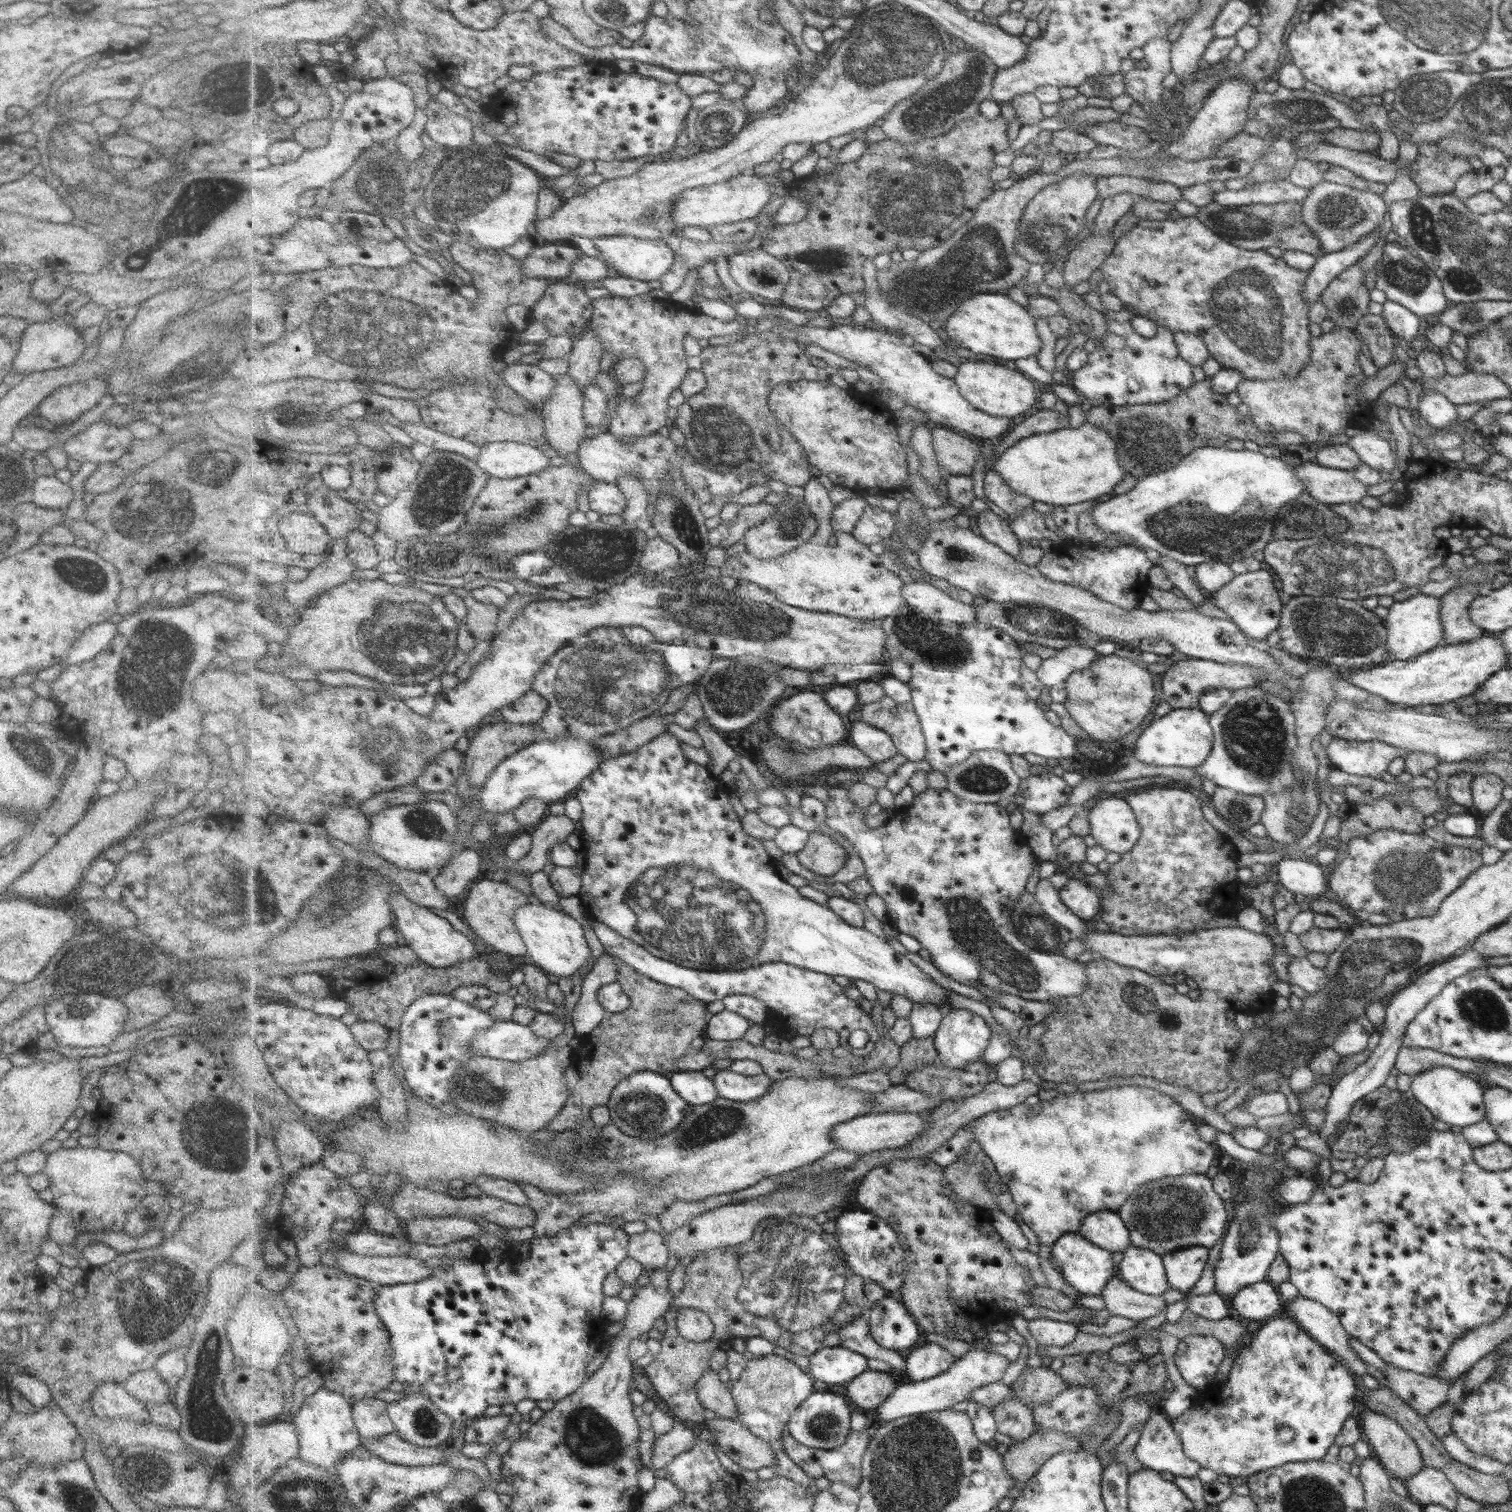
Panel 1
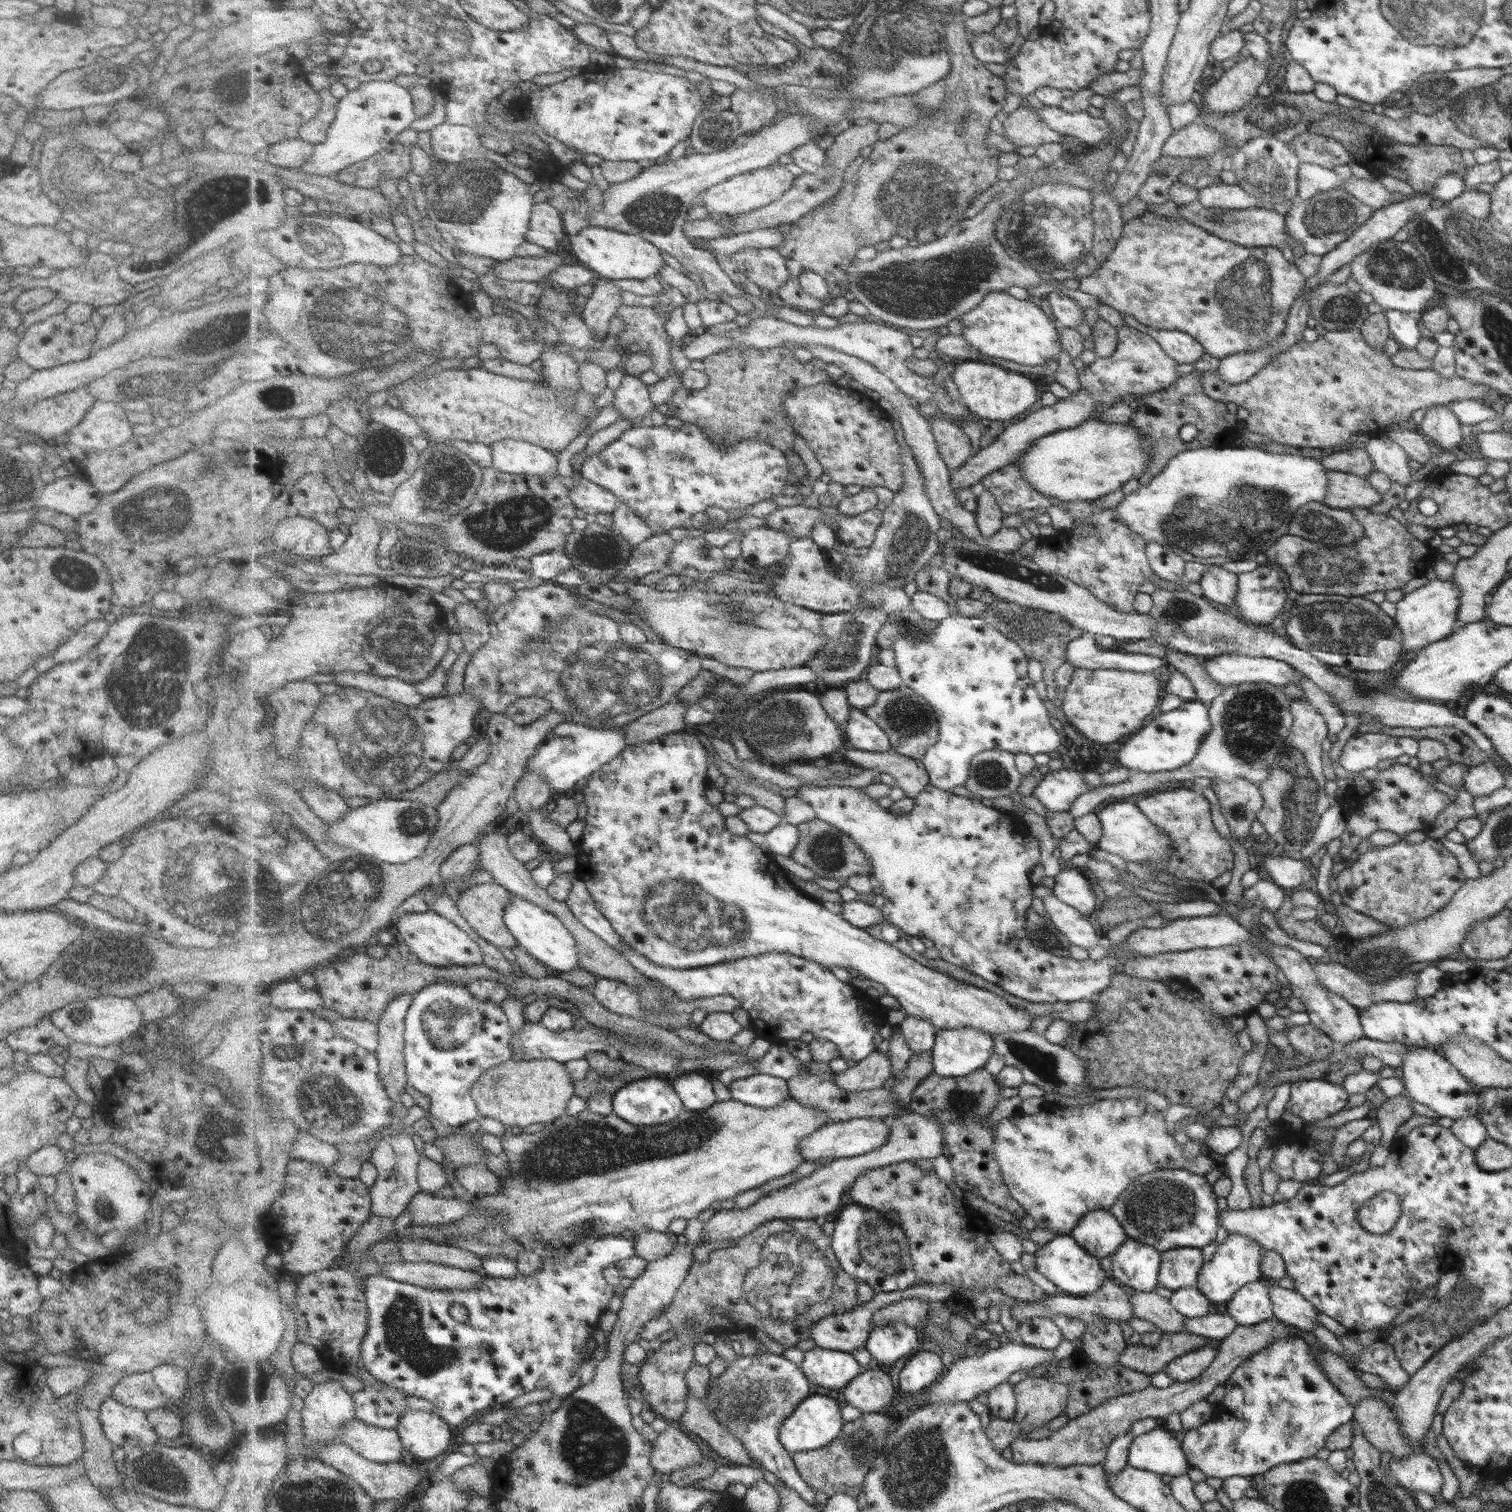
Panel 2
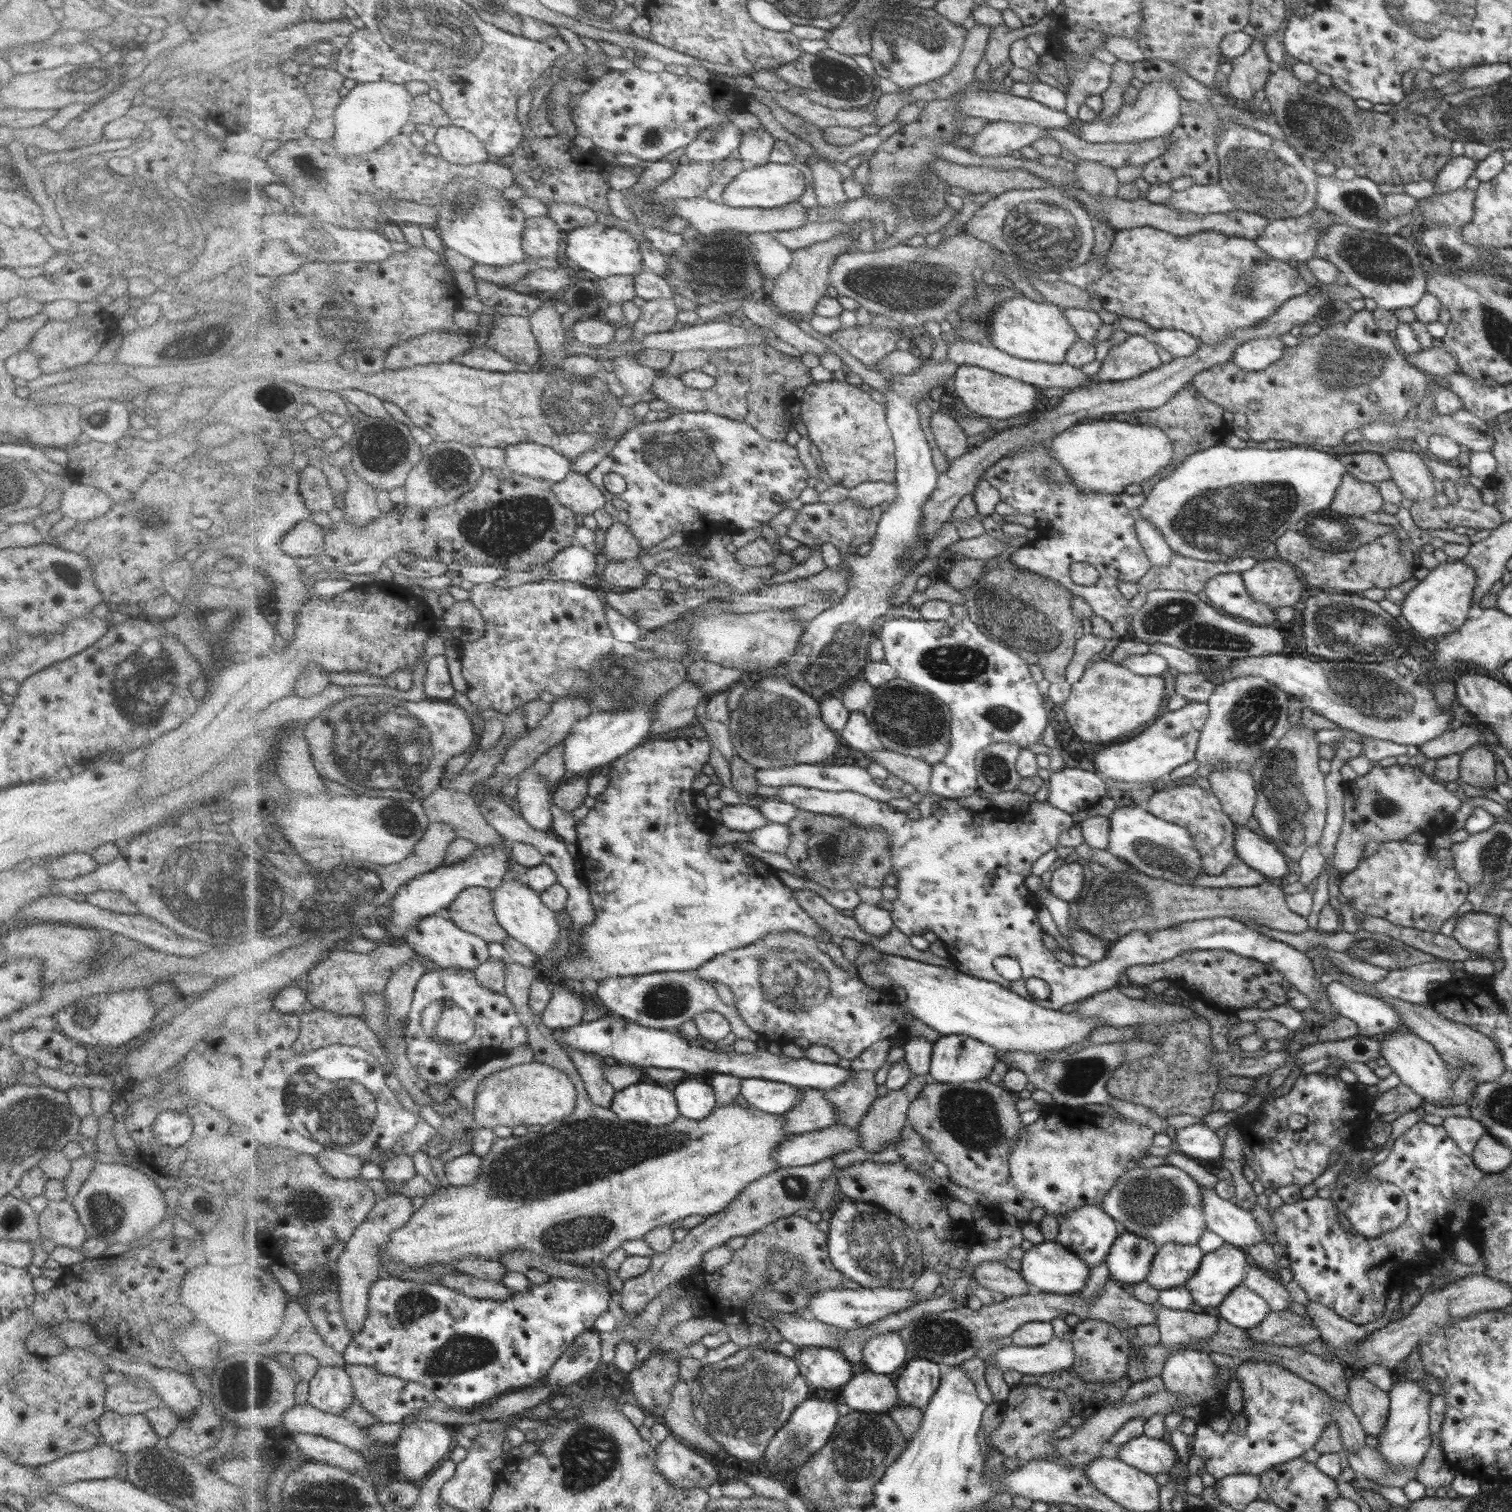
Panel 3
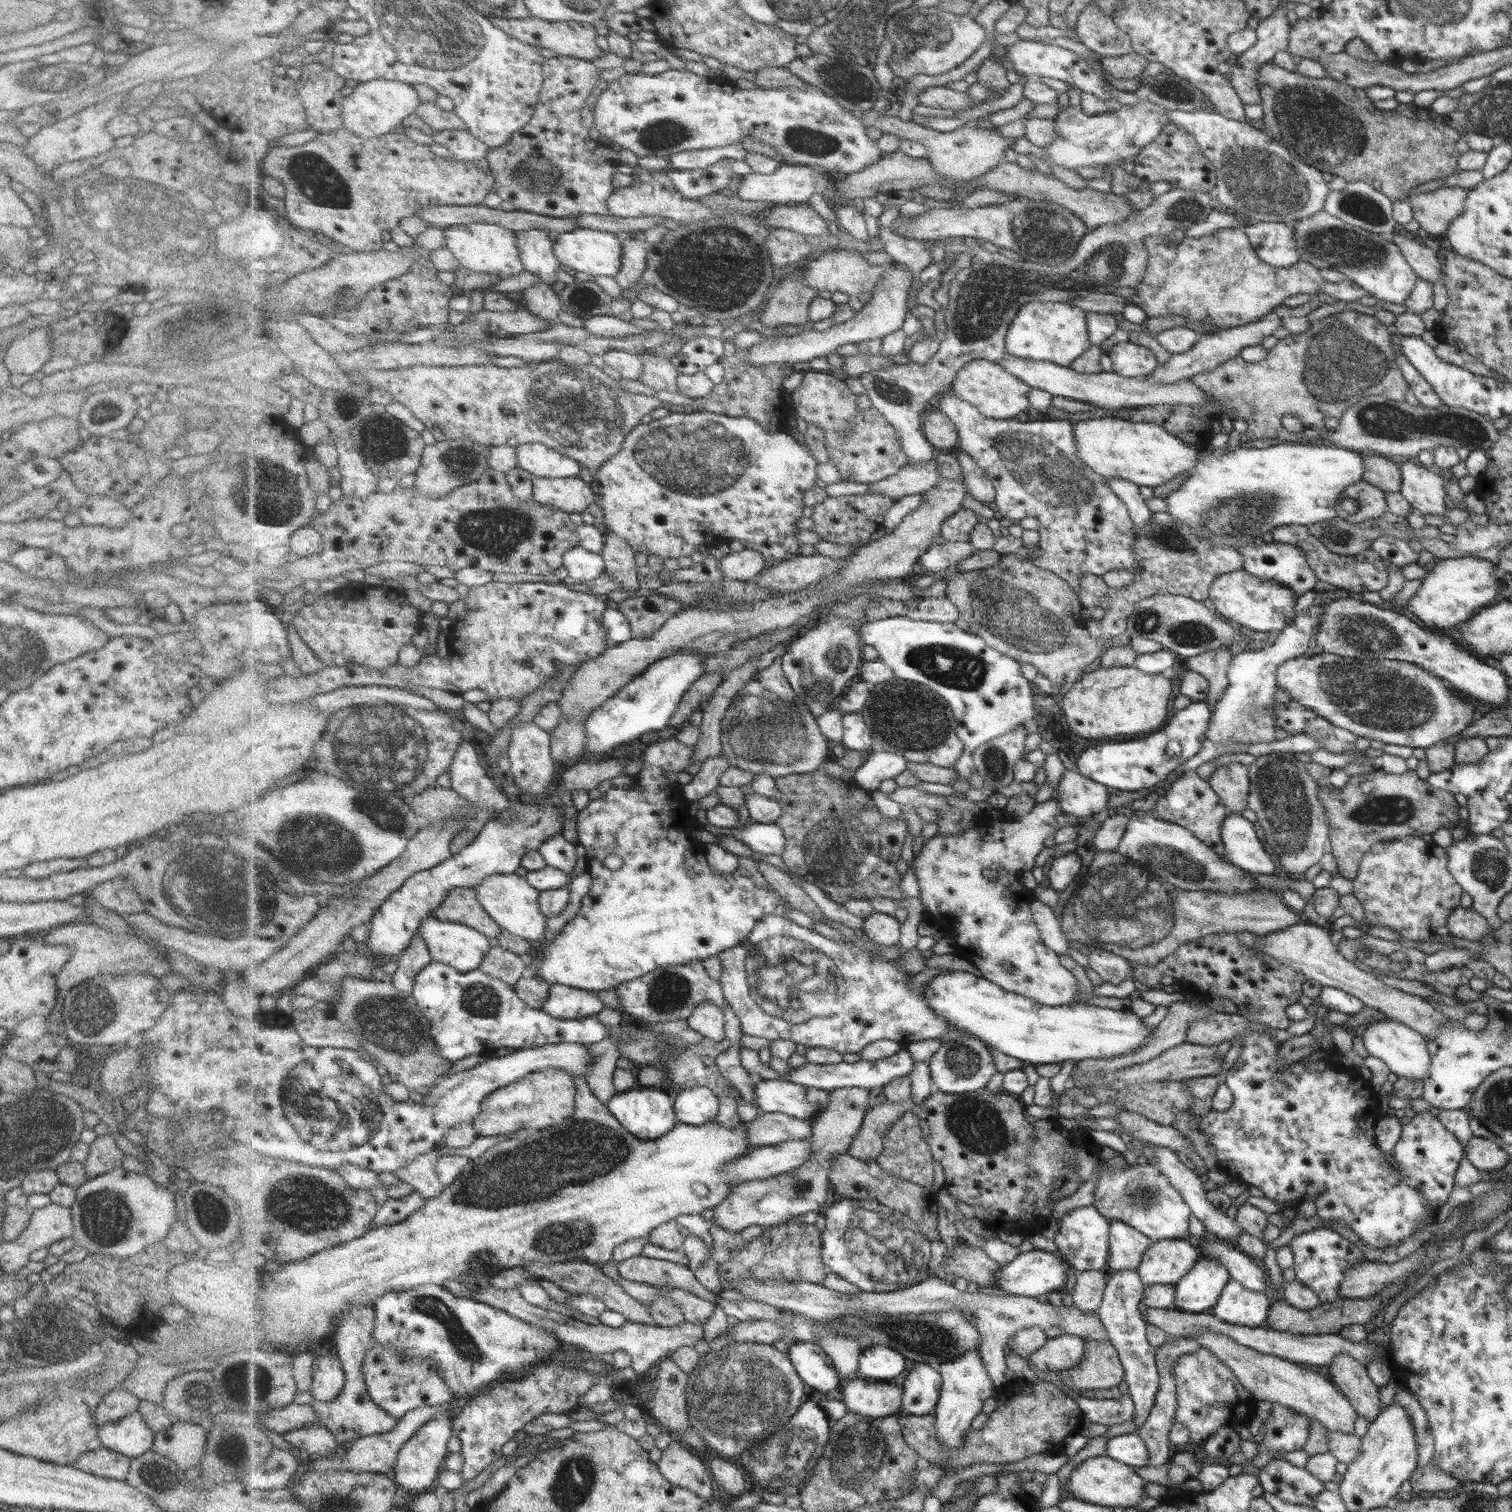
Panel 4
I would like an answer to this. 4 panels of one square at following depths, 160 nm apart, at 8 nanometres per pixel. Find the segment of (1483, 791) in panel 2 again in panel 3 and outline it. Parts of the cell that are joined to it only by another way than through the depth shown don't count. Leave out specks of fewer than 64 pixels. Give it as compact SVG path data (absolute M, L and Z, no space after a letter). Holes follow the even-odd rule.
M1478 743L1461 754L1459 780L1472 787L1488 789L1495 782L1496 760L1493 752Z

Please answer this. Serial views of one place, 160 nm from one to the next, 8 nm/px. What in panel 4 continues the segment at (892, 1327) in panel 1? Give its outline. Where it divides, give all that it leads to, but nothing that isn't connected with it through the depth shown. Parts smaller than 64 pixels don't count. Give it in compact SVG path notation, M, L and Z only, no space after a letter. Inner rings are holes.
M878 1346L864 1351L860 1376L878 1381L890 1381L902 1376L908 1368L908 1359L891 1347Z

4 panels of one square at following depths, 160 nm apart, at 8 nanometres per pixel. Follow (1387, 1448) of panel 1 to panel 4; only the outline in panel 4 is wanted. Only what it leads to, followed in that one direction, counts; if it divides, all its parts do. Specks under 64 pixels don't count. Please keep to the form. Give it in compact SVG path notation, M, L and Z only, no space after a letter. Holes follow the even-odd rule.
M1336 1354L1334 1361L1324 1369L1327 1377L1350 1401L1357 1414L1365 1416L1370 1422L1379 1416L1382 1411L1379 1409L1378 1386L1372 1384L1361 1362L1356 1362L1348 1354Z

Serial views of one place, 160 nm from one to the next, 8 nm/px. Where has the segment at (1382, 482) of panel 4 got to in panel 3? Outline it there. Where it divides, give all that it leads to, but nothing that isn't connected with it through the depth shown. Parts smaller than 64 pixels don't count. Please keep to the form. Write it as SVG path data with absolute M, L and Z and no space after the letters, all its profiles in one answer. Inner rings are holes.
M1350 453L1338 458L1347 466L1348 473L1362 482L1378 484L1392 478L1389 466L1378 453Z

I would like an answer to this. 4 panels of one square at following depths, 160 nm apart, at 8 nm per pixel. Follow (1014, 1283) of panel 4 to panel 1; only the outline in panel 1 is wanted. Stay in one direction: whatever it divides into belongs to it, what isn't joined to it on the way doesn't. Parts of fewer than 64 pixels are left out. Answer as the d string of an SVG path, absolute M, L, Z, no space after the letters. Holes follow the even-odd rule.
M1067 1233L1052 1247L1052 1267L1062 1275L1062 1278L1081 1296L1100 1296L1102 1291L1114 1277L1114 1262L1112 1253L1094 1243L1090 1243L1084 1236L1078 1233Z

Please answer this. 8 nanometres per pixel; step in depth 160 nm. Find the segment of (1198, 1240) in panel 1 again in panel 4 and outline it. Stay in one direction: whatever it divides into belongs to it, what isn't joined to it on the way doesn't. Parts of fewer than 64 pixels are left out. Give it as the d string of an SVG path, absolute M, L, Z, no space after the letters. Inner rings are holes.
M1104 1165L1093 1197L1096 1211L1102 1212L1110 1221L1124 1222L1134 1227L1152 1242L1170 1239L1186 1241L1190 1207L1156 1165Z

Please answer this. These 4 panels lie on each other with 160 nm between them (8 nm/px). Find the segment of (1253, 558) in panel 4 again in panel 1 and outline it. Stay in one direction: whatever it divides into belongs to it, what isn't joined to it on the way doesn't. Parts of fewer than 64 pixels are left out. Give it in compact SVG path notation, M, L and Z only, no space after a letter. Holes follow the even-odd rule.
M1264 569L1237 574L1226 586L1207 597L1224 614L1228 615L1246 636L1254 640L1266 640L1268 634L1278 628L1278 622L1283 613L1282 602L1280 602L1278 590L1274 586L1274 580Z

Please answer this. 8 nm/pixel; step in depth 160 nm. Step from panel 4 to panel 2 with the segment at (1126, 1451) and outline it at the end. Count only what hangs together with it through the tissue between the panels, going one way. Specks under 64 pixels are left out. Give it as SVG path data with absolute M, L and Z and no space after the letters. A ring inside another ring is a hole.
M1162 1423L1150 1432L1133 1438L1127 1464L1138 1470L1172 1477L1188 1473L1192 1468L1182 1443Z

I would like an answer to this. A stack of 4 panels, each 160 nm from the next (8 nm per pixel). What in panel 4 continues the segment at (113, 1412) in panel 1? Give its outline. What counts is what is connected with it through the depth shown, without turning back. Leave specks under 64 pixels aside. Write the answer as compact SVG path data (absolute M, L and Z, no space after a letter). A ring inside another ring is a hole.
M136 1411L98 1427L98 1436L102 1447L132 1459L153 1449L155 1432Z

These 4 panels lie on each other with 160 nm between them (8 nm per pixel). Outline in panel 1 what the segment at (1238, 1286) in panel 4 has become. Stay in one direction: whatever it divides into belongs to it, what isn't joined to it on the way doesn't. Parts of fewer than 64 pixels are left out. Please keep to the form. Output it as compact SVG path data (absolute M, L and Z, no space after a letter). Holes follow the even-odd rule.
M1266 1280L1236 1293L1232 1298L1232 1308L1238 1312L1240 1319L1265 1322L1272 1319L1272 1316L1278 1316L1282 1302L1280 1294Z

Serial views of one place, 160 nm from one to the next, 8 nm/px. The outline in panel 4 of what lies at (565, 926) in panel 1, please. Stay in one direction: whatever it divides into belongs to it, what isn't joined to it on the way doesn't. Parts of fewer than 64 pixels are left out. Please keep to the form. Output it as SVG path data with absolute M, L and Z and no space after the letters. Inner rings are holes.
M492 874L474 889L479 894L482 906L504 929L528 940L544 941L548 920L540 908L542 891L532 885L527 877L520 874Z

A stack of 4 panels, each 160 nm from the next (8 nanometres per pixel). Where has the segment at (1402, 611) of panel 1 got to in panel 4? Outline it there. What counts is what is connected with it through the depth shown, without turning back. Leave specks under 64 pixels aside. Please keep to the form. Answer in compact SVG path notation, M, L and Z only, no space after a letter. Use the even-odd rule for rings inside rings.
M1474 555L1440 560L1422 581L1416 594L1407 602L1407 610L1426 626L1436 629L1452 628L1460 622L1468 622L1472 614L1494 600L1500 590L1500 580L1494 576L1494 563Z

